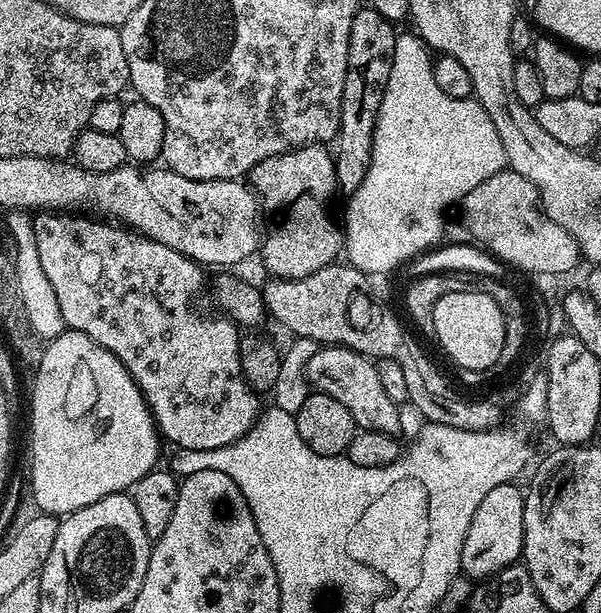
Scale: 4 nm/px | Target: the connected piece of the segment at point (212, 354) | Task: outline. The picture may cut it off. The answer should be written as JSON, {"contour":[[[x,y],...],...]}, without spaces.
{"contour":[[[43,211],[34,218],[33,224],[41,268],[45,271],[45,276],[49,279],[54,294],[57,295],[60,315],[64,319],[66,328],[76,329],[89,335],[89,339],[93,339],[93,343],[101,343],[101,347],[105,347],[110,353],[117,355],[117,359],[121,359],[121,363],[127,368],[129,375],[142,391],[143,398],[147,400],[147,405],[151,408],[151,414],[155,420],[155,428],[159,430],[159,436],[164,442],[172,441],[176,450],[213,451],[213,447],[225,447],[229,443],[241,439],[255,426],[261,412],[261,404],[259,405],[261,397],[247,384],[243,369],[239,365],[240,326],[226,315],[220,315],[218,312],[215,312],[216,314],[206,313],[199,306],[199,300],[203,297],[204,266],[181,255],[181,251],[173,251],[173,247],[165,247],[165,243],[157,243],[153,239],[142,237],[141,234],[118,223],[112,223],[106,219],[96,219],[91,215],[80,215],[75,211]]]}

